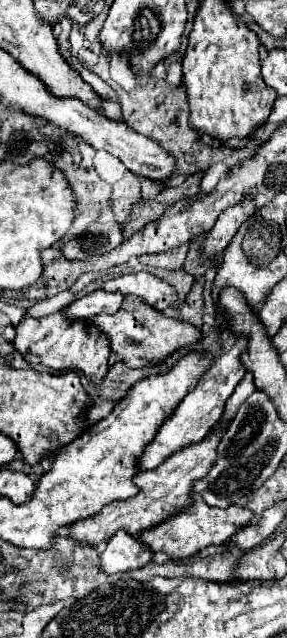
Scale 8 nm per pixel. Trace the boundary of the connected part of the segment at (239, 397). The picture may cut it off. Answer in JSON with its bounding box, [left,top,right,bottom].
[222,380,256,420]

